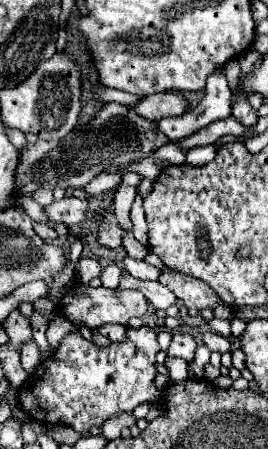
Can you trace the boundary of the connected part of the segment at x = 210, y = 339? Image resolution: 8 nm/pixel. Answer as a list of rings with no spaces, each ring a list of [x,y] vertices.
[[[204,332],[202,338],[204,338],[204,344],[206,344],[212,352],[220,352],[220,354],[224,354],[224,352],[230,350],[230,342],[228,342],[224,336],[216,334],[216,332]]]

